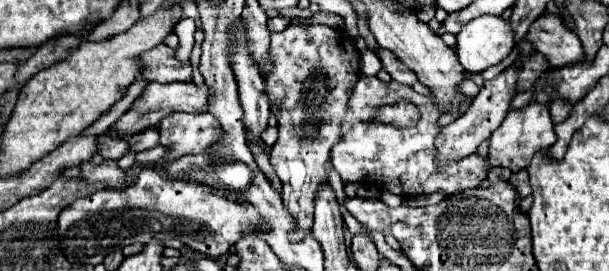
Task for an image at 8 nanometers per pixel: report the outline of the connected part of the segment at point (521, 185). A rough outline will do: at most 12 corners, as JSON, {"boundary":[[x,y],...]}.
{"boundary":[[526,169],[510,177],[520,199],[532,193]]}

